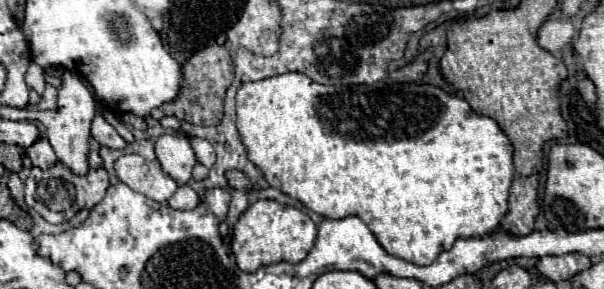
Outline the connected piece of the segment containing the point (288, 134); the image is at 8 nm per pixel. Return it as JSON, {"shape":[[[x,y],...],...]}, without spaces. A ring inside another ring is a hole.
{"shape":[[[287,72],[279,76],[271,76],[259,82],[247,82],[237,90],[237,130],[239,138],[247,148],[247,158],[261,170],[263,178],[271,188],[281,190],[283,194],[299,200],[305,208],[317,212],[323,218],[347,218],[359,216],[377,242],[391,254],[401,260],[407,260],[417,266],[431,264],[441,252],[449,250],[459,238],[483,238],[491,234],[501,218],[507,212],[507,194],[513,180],[513,162],[511,162],[511,144],[495,120],[487,116],[479,116],[471,110],[467,100],[451,96],[441,88],[429,84],[389,84],[387,88],[371,88],[371,86],[323,86],[313,82],[305,74]]]}

